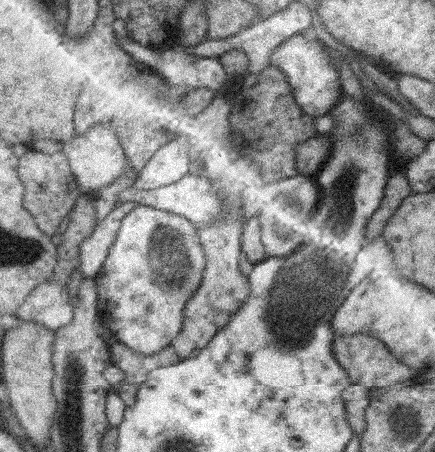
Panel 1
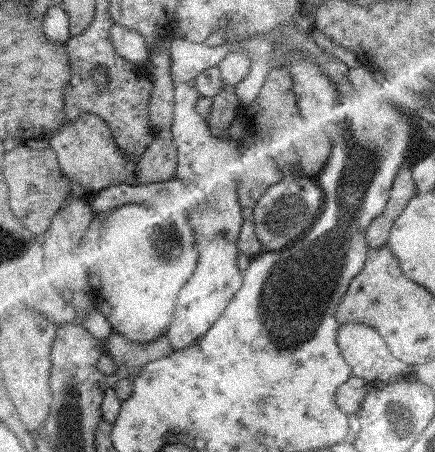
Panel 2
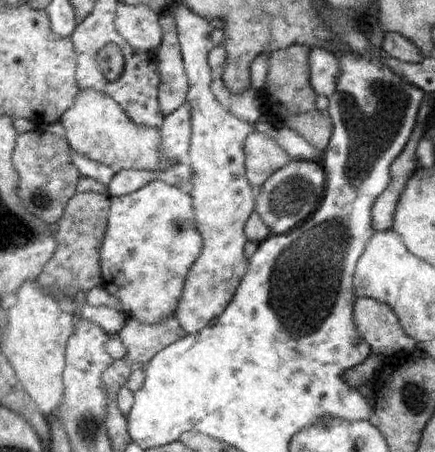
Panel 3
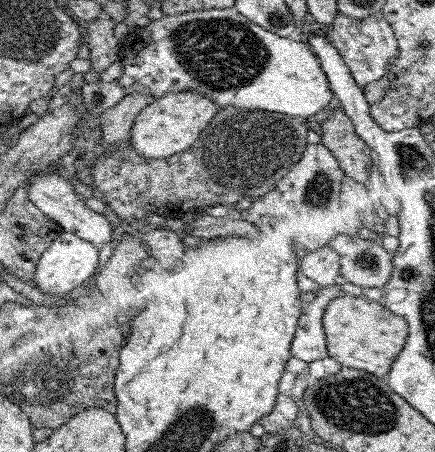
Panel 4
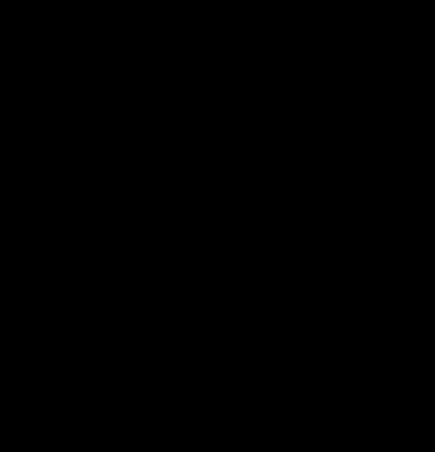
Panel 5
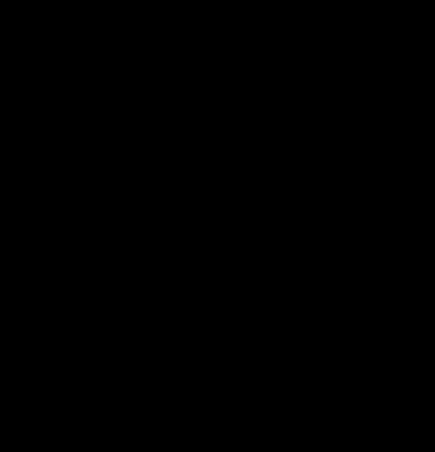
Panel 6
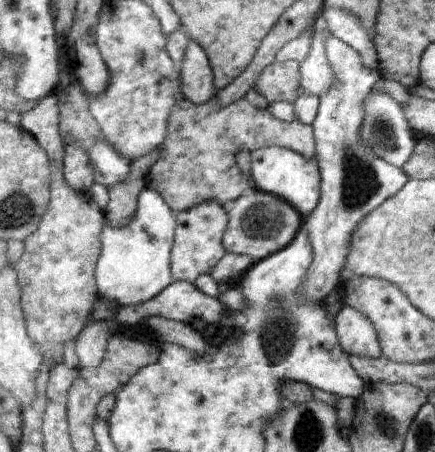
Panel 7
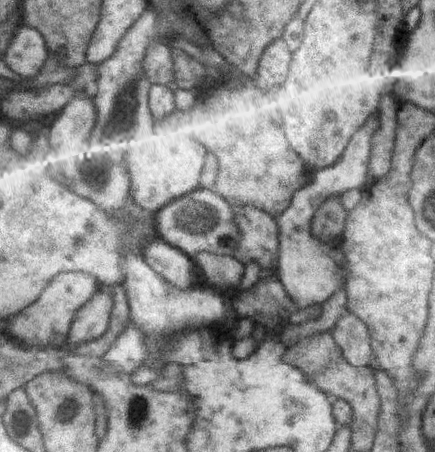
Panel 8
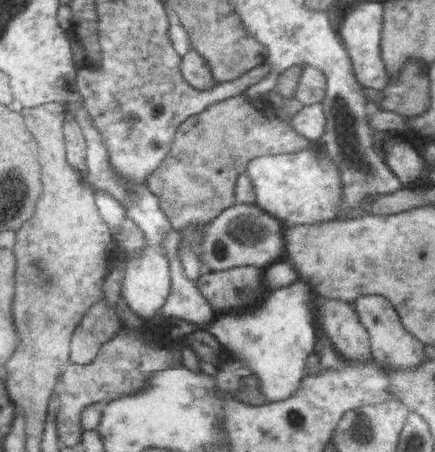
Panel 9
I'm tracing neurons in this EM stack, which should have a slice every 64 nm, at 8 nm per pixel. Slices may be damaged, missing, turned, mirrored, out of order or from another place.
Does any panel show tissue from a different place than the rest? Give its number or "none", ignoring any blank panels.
4

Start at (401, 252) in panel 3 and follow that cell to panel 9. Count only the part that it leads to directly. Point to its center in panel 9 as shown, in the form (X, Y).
(393, 348)

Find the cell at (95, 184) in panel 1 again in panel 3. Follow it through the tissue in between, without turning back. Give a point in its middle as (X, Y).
(96, 126)

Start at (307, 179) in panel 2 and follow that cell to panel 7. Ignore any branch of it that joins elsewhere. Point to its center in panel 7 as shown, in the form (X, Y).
(259, 224)

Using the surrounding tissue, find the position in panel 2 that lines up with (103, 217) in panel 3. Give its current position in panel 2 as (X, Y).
(87, 234)

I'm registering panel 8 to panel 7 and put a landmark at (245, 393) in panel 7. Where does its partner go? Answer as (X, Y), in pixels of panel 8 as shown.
(200, 388)

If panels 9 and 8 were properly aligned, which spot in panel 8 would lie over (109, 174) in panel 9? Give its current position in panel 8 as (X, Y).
(347, 174)

